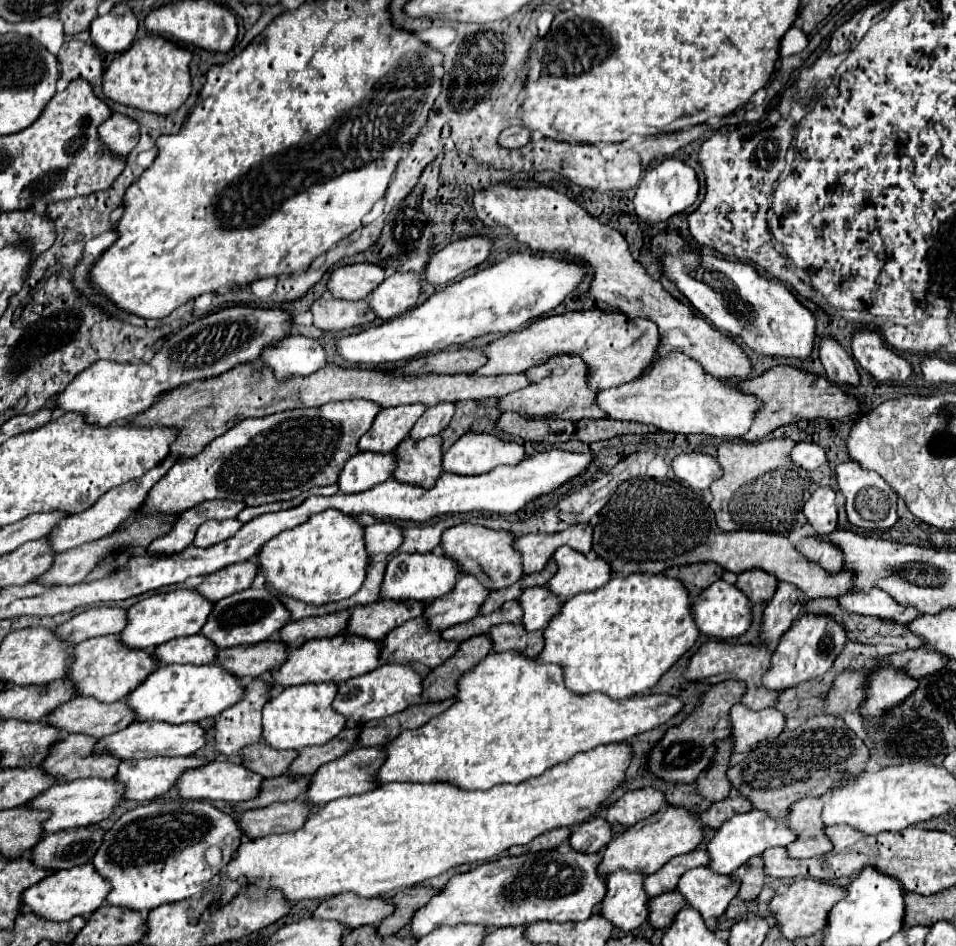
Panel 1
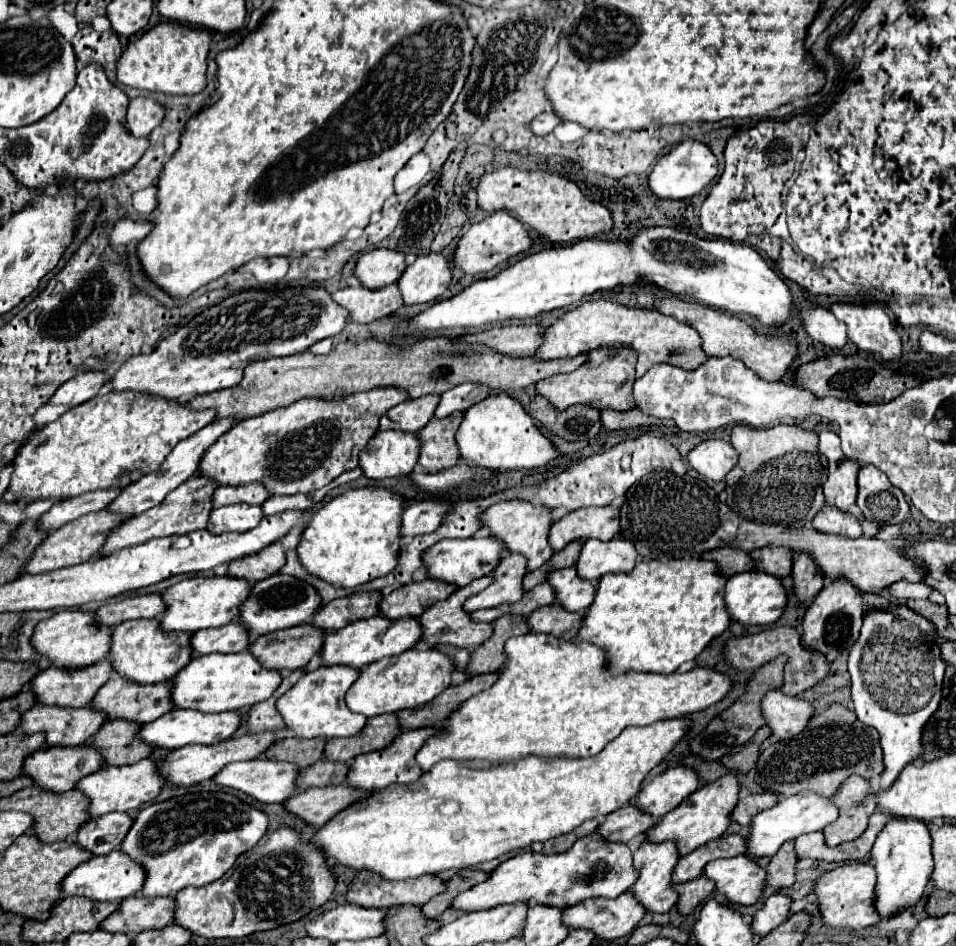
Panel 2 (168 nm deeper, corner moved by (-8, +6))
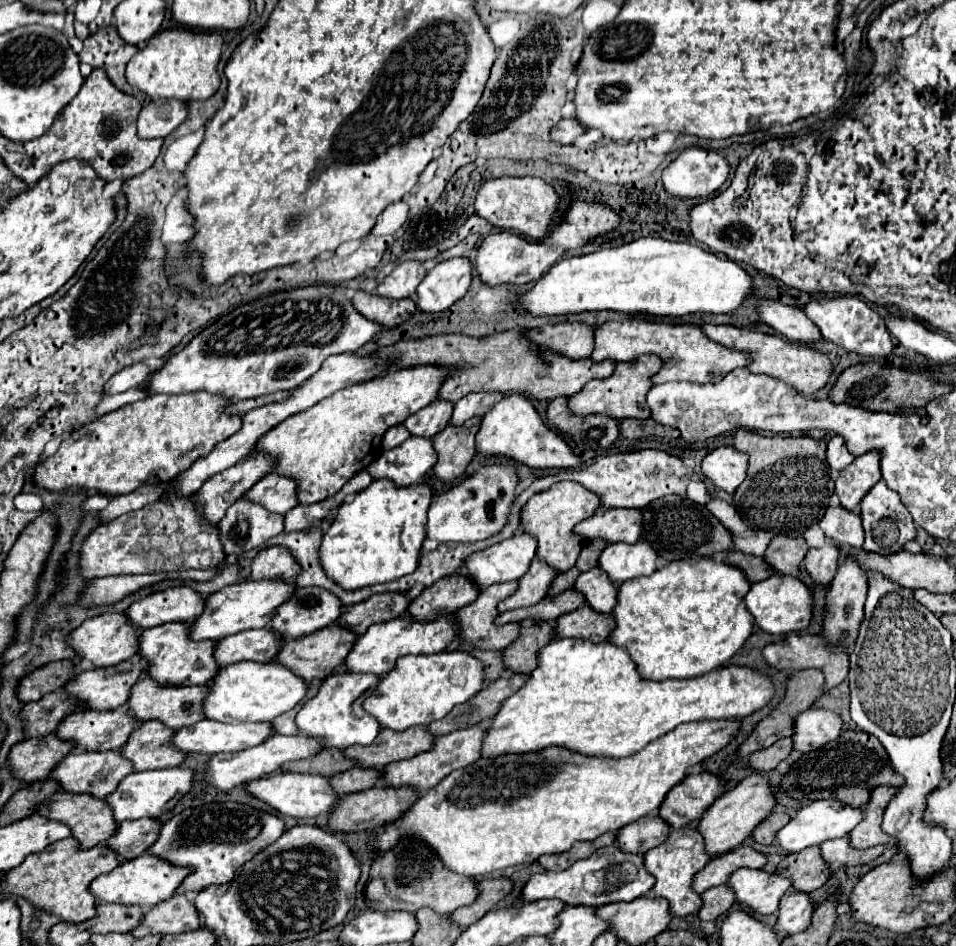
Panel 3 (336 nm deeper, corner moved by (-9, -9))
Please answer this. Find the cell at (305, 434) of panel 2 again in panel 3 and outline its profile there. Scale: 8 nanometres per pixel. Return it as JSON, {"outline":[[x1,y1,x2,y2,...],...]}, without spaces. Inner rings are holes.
{"outline":[[416,366,344,388,274,426,256,442,254,452,264,452,270,458,274,456,278,462,274,462,276,468,272,472,296,480,298,504,308,506,322,502,378,458,386,430,402,424,410,414,428,406,436,398,446,376,446,368]]}

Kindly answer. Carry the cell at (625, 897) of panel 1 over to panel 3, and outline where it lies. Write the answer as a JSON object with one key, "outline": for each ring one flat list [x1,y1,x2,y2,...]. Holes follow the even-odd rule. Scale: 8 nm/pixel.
{"outline":[[694,826,674,830,664,844,660,844,660,846,656,846,644,854,644,868,656,880,650,894,656,898,666,898,668,906,670,906,670,914,674,918,682,918,682,916,698,912,702,900,700,900,700,894,690,890,690,884,692,884,694,872,698,872,710,858,712,856,706,854,702,836,696,832]]}

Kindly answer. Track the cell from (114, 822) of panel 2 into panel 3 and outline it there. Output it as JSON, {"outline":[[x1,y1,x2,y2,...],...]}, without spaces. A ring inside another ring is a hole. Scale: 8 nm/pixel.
{"outline":[[126,820,116,828,106,846,120,858,120,862,136,858,158,838,158,828,158,820]]}

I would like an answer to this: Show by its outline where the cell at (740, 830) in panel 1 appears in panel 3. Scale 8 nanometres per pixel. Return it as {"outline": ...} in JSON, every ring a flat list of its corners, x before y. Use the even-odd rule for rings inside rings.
{"outline":[[816,800,808,806,802,806,798,814,784,828,776,832,776,844,788,854,794,854,808,846,818,846,826,840,846,836,860,820,862,820,862,810,858,808,848,808,844,804,838,804,838,800]]}

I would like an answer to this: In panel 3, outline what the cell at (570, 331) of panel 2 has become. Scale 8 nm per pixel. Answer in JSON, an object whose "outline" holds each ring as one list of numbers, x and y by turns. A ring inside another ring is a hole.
{"outline":[[628,318,624,322,604,322,594,330,594,352,590,356,590,360,594,362,634,360,644,354,654,354,662,360,662,368,652,376,652,384,718,382,734,368,744,368,748,364,748,356,710,342,710,338,706,338,698,326,672,326,644,318]]}

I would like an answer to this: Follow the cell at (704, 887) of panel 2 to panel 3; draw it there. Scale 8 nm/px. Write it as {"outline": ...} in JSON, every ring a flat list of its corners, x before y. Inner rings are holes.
{"outline":[[714,886,702,894,702,908,698,912,700,920,716,920,734,904,734,894,728,886]]}

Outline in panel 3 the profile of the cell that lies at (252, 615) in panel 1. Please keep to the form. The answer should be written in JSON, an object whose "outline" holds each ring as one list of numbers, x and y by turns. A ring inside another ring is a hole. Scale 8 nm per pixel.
{"outline":[[296,588,294,594,276,608,270,630,284,640,300,638,334,624,340,610,340,600,322,588]]}

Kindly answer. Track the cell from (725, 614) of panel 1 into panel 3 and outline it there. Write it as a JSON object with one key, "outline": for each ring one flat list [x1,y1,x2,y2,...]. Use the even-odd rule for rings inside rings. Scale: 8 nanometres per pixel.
{"outline":[[774,574,762,582,750,586,750,592,744,596,746,610,754,616,754,626,768,634,788,634,800,632,808,626,812,618,812,592,794,576]]}

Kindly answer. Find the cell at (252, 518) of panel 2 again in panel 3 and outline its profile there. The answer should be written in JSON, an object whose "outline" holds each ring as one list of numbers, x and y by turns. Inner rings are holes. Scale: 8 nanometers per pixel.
{"outline":[[244,498,234,502,226,516,218,522,218,538,228,556,240,556,252,548,260,548,268,538,282,530,280,514,266,512,262,506,250,504]]}

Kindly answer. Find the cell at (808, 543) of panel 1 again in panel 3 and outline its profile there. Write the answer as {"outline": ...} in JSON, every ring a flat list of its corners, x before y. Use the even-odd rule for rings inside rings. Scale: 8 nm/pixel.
{"outline":[[830,506,820,520,820,528,828,540,834,540,838,546,862,548,864,530,858,512,846,512,842,506]]}

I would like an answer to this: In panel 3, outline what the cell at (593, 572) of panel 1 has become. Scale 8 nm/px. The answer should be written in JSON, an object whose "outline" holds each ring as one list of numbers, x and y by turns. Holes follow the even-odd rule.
{"outline":[[646,542,608,544,598,558,598,568,608,574,608,580,620,586,626,580,648,576,656,570,656,554]]}

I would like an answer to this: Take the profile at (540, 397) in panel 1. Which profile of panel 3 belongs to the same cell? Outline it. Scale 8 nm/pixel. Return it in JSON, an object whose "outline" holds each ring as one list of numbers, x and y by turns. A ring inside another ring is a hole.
{"outline":[[640,356,638,360,630,362,616,362,614,374,604,380,590,380,580,392,568,398,568,408,572,414,586,416,586,414,606,414,614,420,624,418,648,418,650,408,646,404,646,392,652,388,650,376,658,372,662,360,658,356]]}

